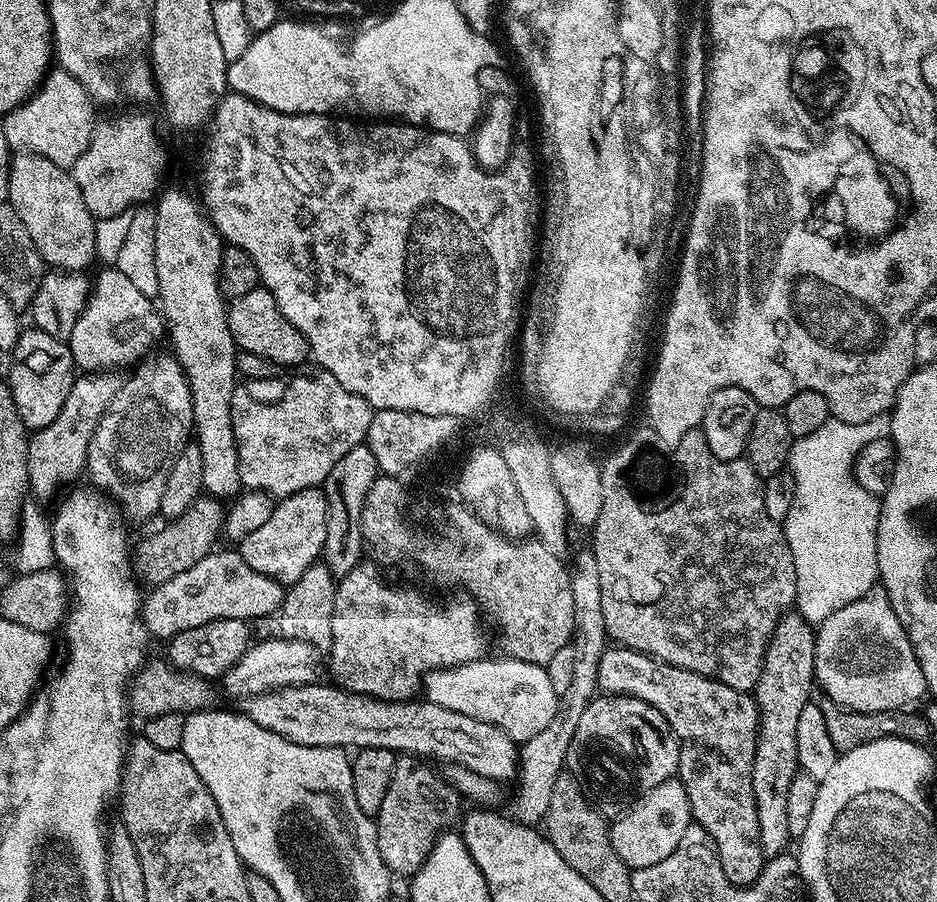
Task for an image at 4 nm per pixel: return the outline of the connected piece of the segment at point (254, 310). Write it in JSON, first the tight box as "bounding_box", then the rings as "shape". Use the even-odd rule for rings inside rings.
{"bounding_box":[228,286,309,366],"shape":[[[263,286],[250,290],[250,294],[242,294],[242,298],[228,304],[228,325],[240,352],[270,358],[270,362],[278,362],[283,366],[300,364],[304,359],[309,359],[306,338],[288,321],[286,314],[278,310],[274,294],[270,294]]]}

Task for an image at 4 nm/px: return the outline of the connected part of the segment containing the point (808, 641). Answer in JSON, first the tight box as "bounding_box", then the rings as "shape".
{"bounding_box":[752,610,816,858],"shape":[[[792,610],[783,616],[774,630],[768,643],[768,649],[762,662],[762,674],[754,689],[756,705],[760,711],[760,729],[756,735],[756,749],[752,763],[752,789],[754,790],[754,806],[758,810],[758,838],[765,857],[772,858],[790,844],[792,836],[789,823],[786,822],[786,798],[790,782],[800,772],[798,762],[798,717],[802,714],[802,706],[810,703],[808,696],[814,692],[816,671],[814,670],[814,654],[816,653],[816,634],[813,625],[807,624],[800,613]]]}

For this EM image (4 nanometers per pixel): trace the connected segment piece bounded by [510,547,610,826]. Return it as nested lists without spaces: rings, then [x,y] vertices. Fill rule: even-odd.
[[[591,547],[580,548],[576,552],[576,565],[572,568],[572,622],[574,625],[574,647],[577,653],[574,678],[564,694],[559,695],[560,704],[556,707],[554,718],[534,738],[523,741],[518,748],[518,779],[515,781],[516,793],[512,796],[511,819],[517,824],[536,826],[541,823],[546,810],[550,810],[550,793],[554,782],[558,782],[561,772],[565,771],[570,738],[582,713],[591,700],[598,695],[598,662],[604,649],[609,647],[610,637],[604,625],[602,614],[602,590],[598,578],[596,553]]]

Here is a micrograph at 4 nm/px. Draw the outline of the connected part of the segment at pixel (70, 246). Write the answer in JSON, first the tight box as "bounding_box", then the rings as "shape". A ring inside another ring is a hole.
{"bounding_box":[7,151,98,270],"shape":[[[17,151],[8,165],[7,203],[22,218],[22,226],[30,230],[30,238],[34,238],[34,246],[49,269],[84,270],[95,258],[98,224],[86,210],[82,190],[78,190],[69,169],[42,158],[42,154]]]}

